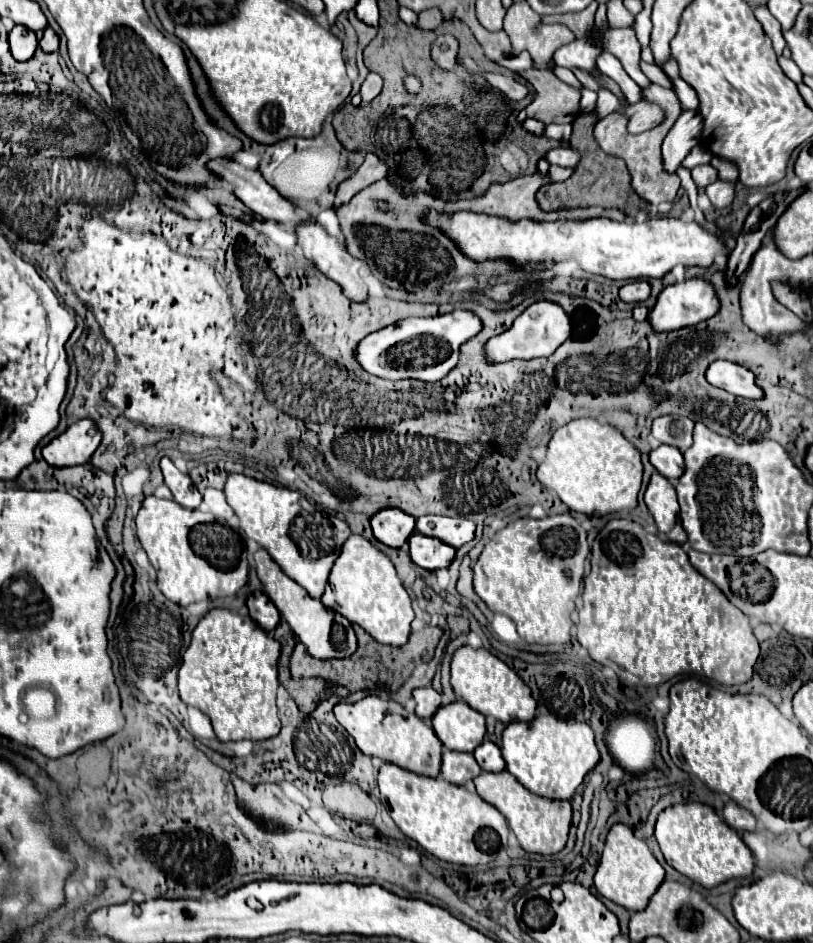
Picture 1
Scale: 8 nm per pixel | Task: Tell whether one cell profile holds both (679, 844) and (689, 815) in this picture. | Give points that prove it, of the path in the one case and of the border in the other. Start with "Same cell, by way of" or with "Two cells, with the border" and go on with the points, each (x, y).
Same cell, by way of (685, 830)

